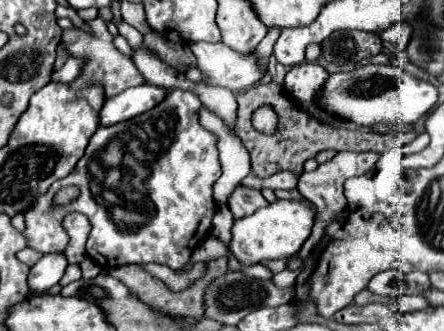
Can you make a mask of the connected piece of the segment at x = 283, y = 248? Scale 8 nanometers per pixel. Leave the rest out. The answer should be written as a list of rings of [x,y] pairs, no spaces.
[[[277,200],[257,210],[251,216],[235,220],[233,224],[233,240],[229,244],[231,254],[243,264],[253,266],[261,260],[277,260],[291,258],[299,252],[301,244],[309,238],[315,222],[315,206],[309,200]]]

